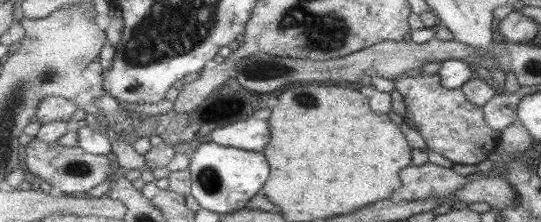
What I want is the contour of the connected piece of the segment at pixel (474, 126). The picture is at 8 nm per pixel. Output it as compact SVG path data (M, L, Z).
M411 73L406 75L400 75L393 79L395 81L395 89L400 90L404 94L404 100L406 100L406 106L408 106L409 117L417 124L422 132L422 135L429 143L429 147L450 159L454 164L461 163L464 165L478 165L496 152L501 146L503 141L503 133L494 129L490 125L488 119L486 119L485 107L476 105L476 103L470 101L463 88L448 89L442 83L442 77L439 73Z

